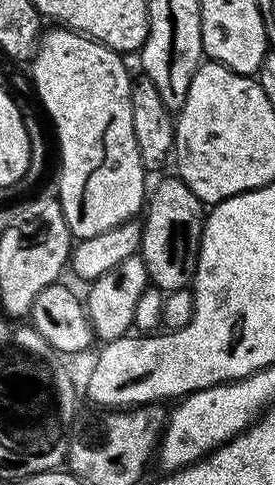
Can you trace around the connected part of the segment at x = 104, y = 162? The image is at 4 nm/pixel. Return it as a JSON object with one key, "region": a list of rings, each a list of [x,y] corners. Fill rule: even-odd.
{"region":[[[51,29],[55,30],[42,31],[29,67],[31,66],[31,78],[35,81],[35,90],[55,125],[56,136],[59,137],[57,197],[72,235],[82,240],[101,236],[101,232],[109,232],[109,228],[117,228],[122,222],[132,221],[144,209],[145,199],[149,194],[149,174],[141,164],[141,152],[137,148],[137,136],[133,132],[133,77],[131,78],[123,63],[124,55],[88,38],[78,30]]]}

